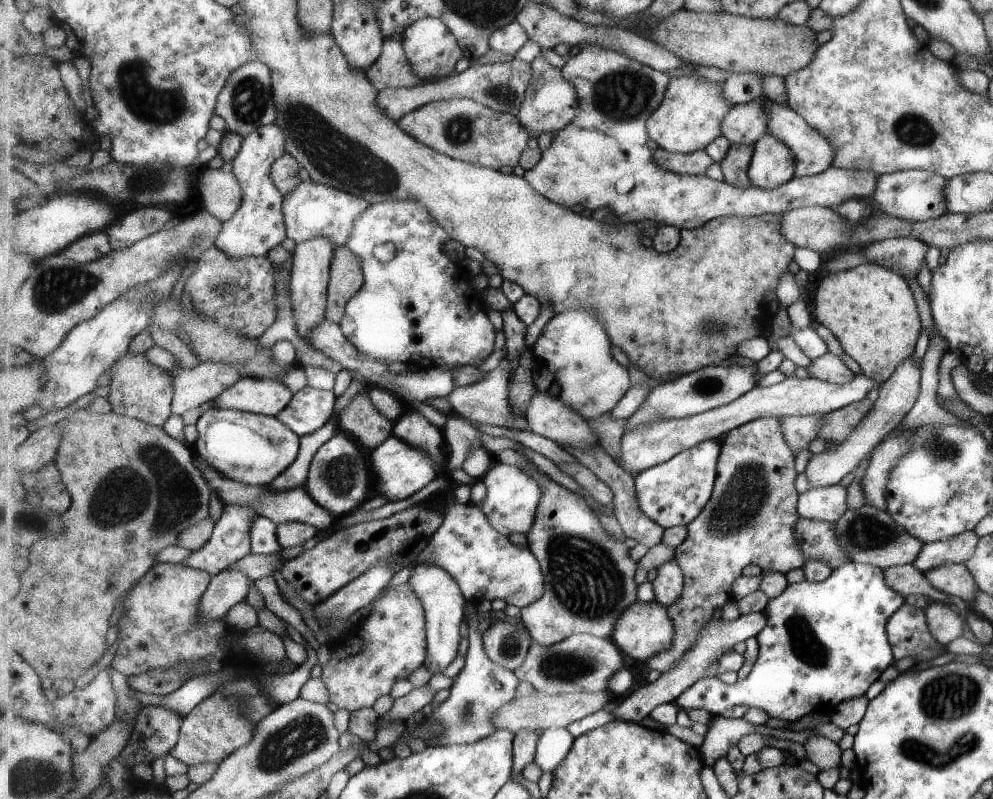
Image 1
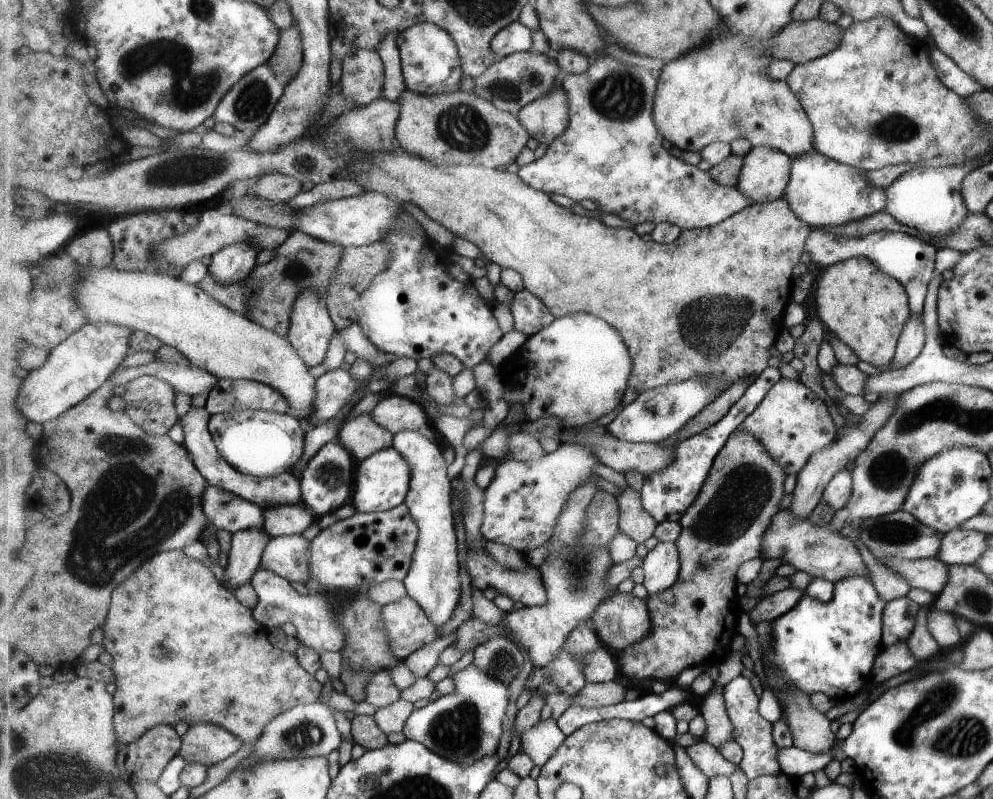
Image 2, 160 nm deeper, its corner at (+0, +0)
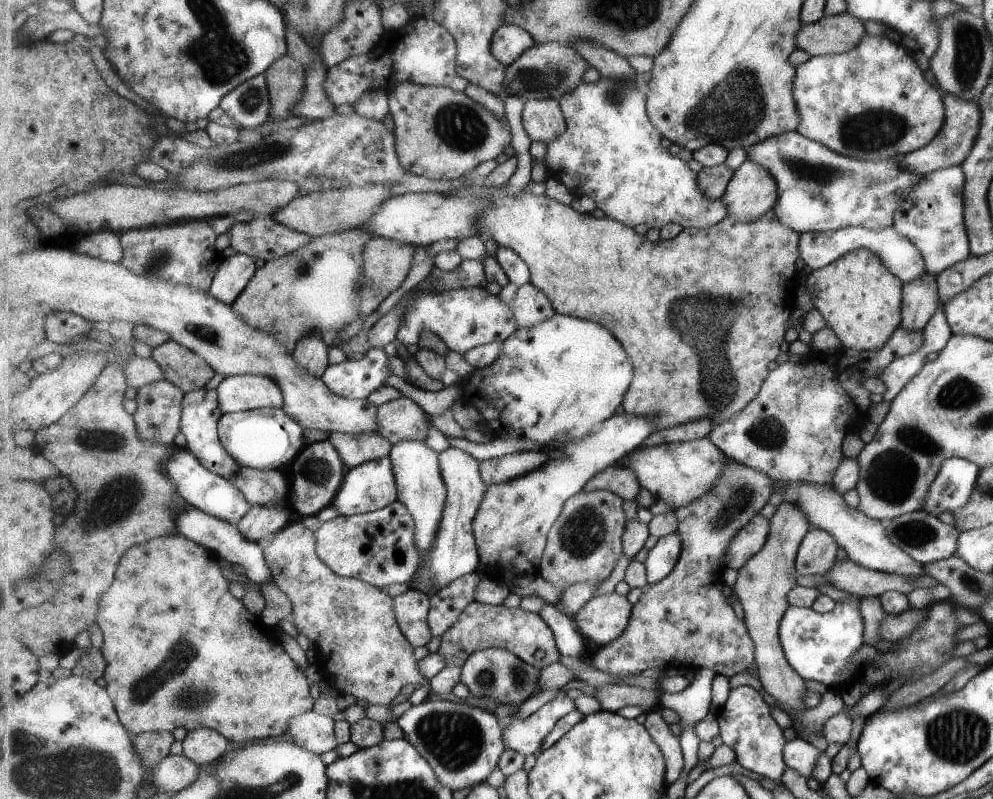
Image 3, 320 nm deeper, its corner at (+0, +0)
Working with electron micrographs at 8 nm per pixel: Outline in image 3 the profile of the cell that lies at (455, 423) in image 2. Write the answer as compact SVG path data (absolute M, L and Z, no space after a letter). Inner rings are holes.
M391 374L387 378L384 385L397 388L403 396L415 400L419 406L422 406L426 412L433 418L443 414L457 400L458 395L461 395L463 388L460 384L445 387L443 390L429 391L415 387L412 384L405 382L402 378Z

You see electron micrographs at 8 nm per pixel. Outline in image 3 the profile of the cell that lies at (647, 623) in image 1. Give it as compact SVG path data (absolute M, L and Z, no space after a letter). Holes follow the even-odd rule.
M617 592L597 595L593 597L579 612L573 617L578 629L583 636L594 640L599 646L606 645L619 638L630 623L634 604L623 595Z

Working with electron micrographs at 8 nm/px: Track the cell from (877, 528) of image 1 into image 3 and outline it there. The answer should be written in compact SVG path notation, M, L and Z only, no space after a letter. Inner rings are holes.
M927 512L907 513L883 522L887 538L898 546L907 556L922 565L949 558L957 552L959 530L954 526L940 522Z

